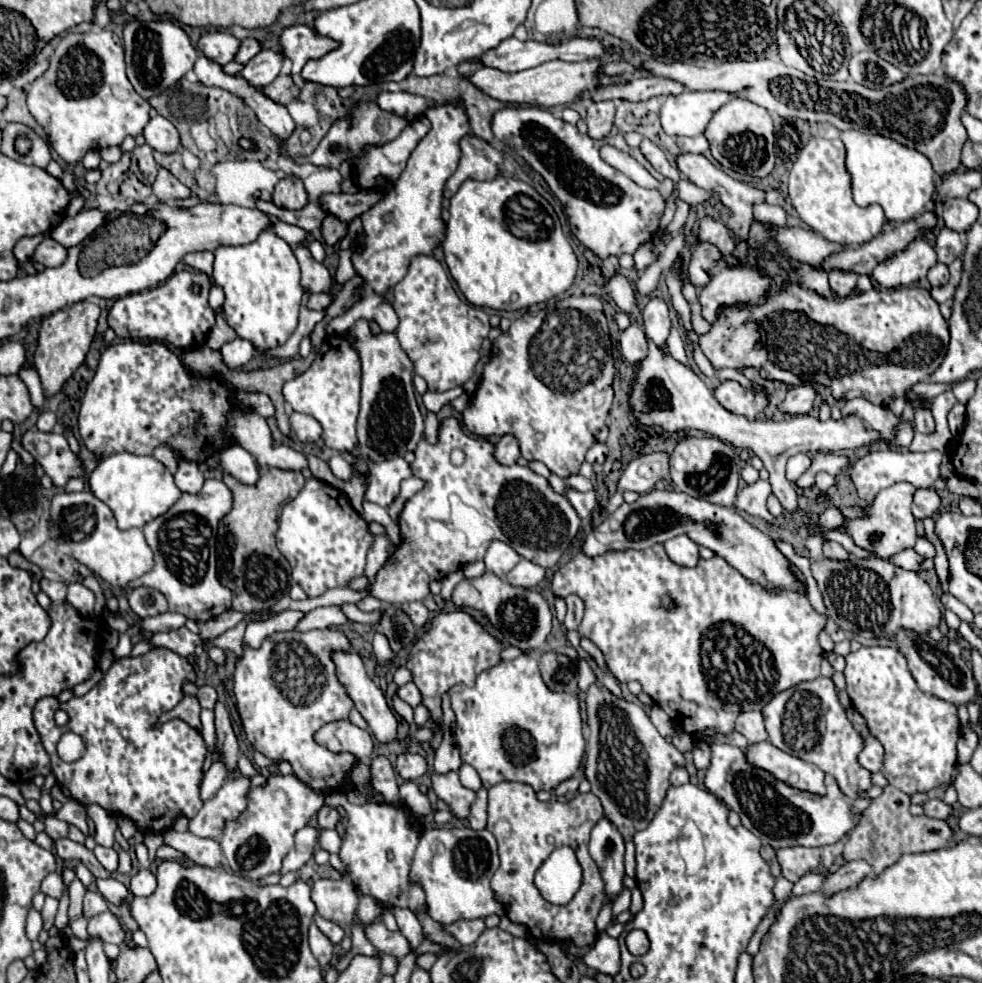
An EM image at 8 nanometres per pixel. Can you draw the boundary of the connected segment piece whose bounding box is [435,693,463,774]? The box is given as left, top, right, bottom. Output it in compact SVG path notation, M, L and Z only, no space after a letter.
M448 693L442 697L442 710L443 742L441 742L439 750L435 752L435 772L439 772L439 774L459 770L459 766L463 764L463 760L459 756L459 748L455 744L455 715Z

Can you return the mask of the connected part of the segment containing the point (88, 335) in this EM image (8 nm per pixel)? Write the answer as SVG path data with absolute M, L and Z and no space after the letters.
M85 300L85 302L77 302L65 310L53 312L51 316L47 316L41 324L39 330L39 344L33 356L33 366L41 376L45 394L55 394L61 390L63 382L79 368L79 364L85 360L85 354L89 350L89 344L95 336L95 328L97 328L97 318L99 318L99 306Z

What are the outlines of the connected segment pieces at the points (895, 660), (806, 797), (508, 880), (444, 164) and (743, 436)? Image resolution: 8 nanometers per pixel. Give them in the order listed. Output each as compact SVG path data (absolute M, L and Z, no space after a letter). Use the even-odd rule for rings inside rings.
M863 646L847 656L843 674L853 708L865 718L869 732L885 748L881 772L887 782L909 796L947 784L957 762L955 744L961 728L957 708L921 692L897 648Z
M711 744L711 764L705 774L705 786L711 794L723 800L741 818L741 824L751 830L763 844L775 850L785 846L827 846L835 844L849 832L859 816L853 814L849 802L841 798L827 798L787 786L771 776L767 770L753 768L745 752L731 744Z
M499 782L489 788L487 804L487 830L499 842L501 866L491 878L491 890L495 898L503 904L505 914L511 922L523 924L529 932L541 940L565 940L573 942L579 948L589 948L597 938L595 918L605 904L605 882L599 874L599 868L587 852L589 832L603 816L603 806L599 798L591 792L577 794L571 802L541 802L535 796L535 790L529 784L521 782ZM559 846L571 846L581 858L583 882L573 900L567 906L551 906L543 900L539 890L533 884L537 868L547 860L547 856Z
M455 104L431 106L425 116L431 122L431 130L411 152L395 186L383 196L383 200L379 200L379 204L375 204L375 208L361 214L363 234L353 242L351 262L355 272L363 278L363 288L371 288L383 298L387 290L403 280L415 256L431 256L445 240L445 222L441 218L443 186L457 170L461 158L459 140L469 134L469 128L467 116L463 116Z
M647 340L649 352L647 356L637 364L635 378L631 382L631 394L629 394L629 408L635 416L639 426L659 426L665 432L679 432L679 430L703 430L723 442L729 442L737 448L747 448L753 454L757 454L765 468L769 470L769 482L773 486L773 494L781 500L783 508L797 510L797 492L793 490L793 484L785 478L785 464L789 456L797 452L811 452L811 450L857 450L861 446L869 446L871 442L879 440L879 434L871 430L863 420L857 416L849 416L845 420L827 420L821 422L819 418L805 416L789 416L781 422L773 420L747 420L743 416L737 416L729 410L725 410L711 390L705 386L705 382L683 362L675 360L667 346L657 346L655 342Z

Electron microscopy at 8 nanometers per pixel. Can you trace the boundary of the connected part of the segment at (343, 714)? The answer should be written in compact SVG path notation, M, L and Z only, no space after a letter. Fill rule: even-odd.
M337 628L311 632L279 632L275 634L275 642L271 636L265 638L259 650L243 644L243 656L237 660L233 674L233 692L237 696L237 710L247 740L263 756L291 762L293 774L323 794L335 792L355 764L355 756L352 754L333 754L313 740L313 734L325 722L349 718L353 700L349 698L345 686L337 680L335 664L331 660L333 652L349 650L351 642ZM291 640L299 644L299 662L295 662L293 658L295 652L291 650ZM273 648L279 652L287 652L285 656L279 656L273 654Z

